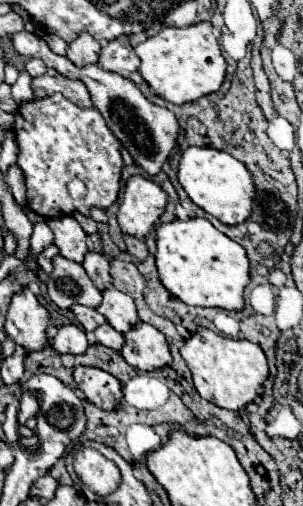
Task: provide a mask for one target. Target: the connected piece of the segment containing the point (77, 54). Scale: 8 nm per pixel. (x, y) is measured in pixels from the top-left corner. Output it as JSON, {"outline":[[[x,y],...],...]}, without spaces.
{"outline":[[[81,32],[67,48],[67,58],[75,64],[75,66],[87,66],[87,64],[97,64],[97,58],[99,58],[99,42],[87,34],[87,32]]]}

